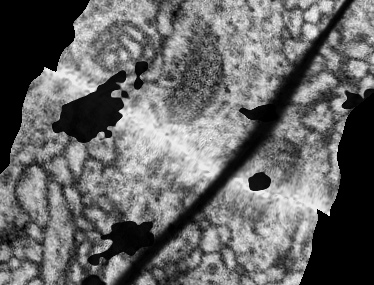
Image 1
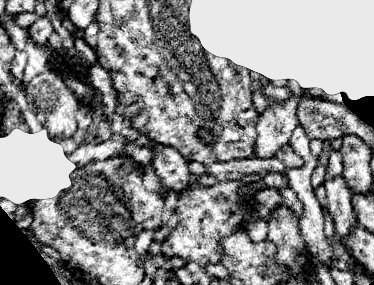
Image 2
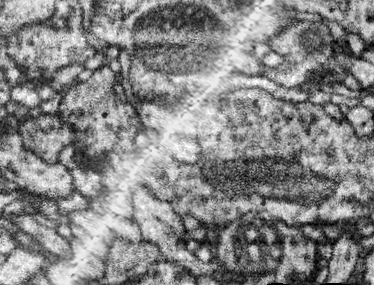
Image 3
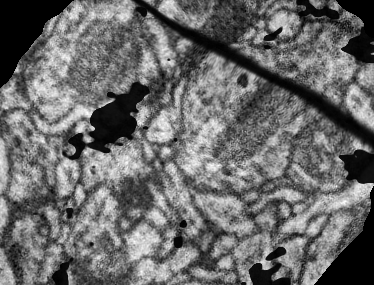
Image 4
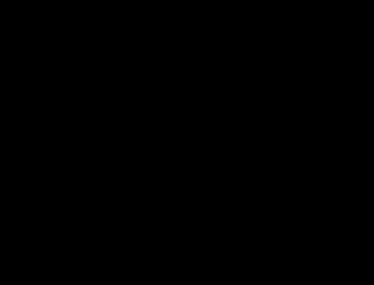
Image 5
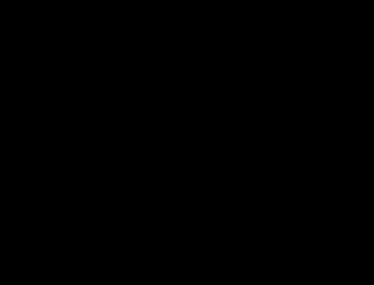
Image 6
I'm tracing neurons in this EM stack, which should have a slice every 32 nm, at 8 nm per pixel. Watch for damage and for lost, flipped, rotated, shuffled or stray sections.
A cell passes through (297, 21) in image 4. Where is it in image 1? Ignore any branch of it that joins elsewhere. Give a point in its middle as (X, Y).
(293, 20)

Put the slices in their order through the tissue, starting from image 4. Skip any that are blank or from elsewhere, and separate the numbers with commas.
4, 2, 3, 1

